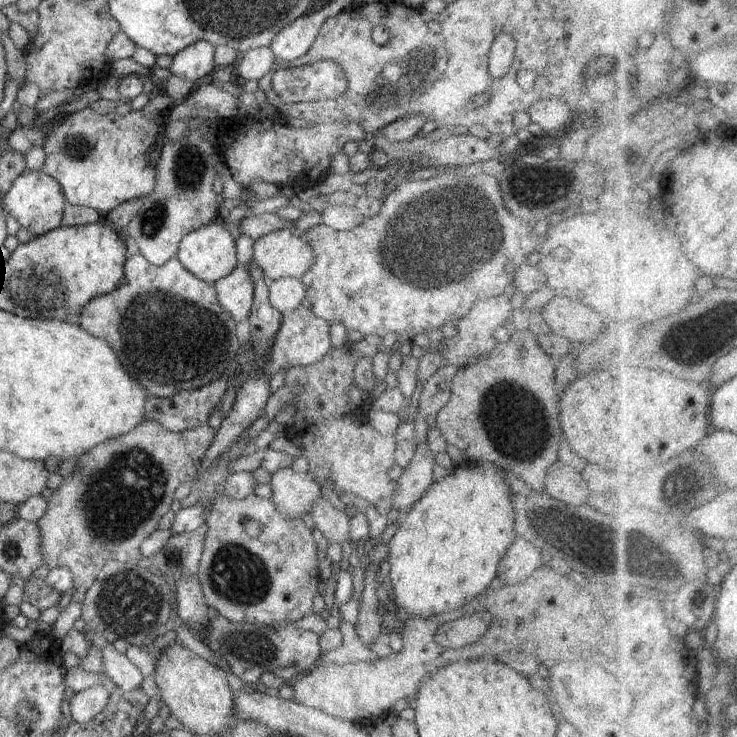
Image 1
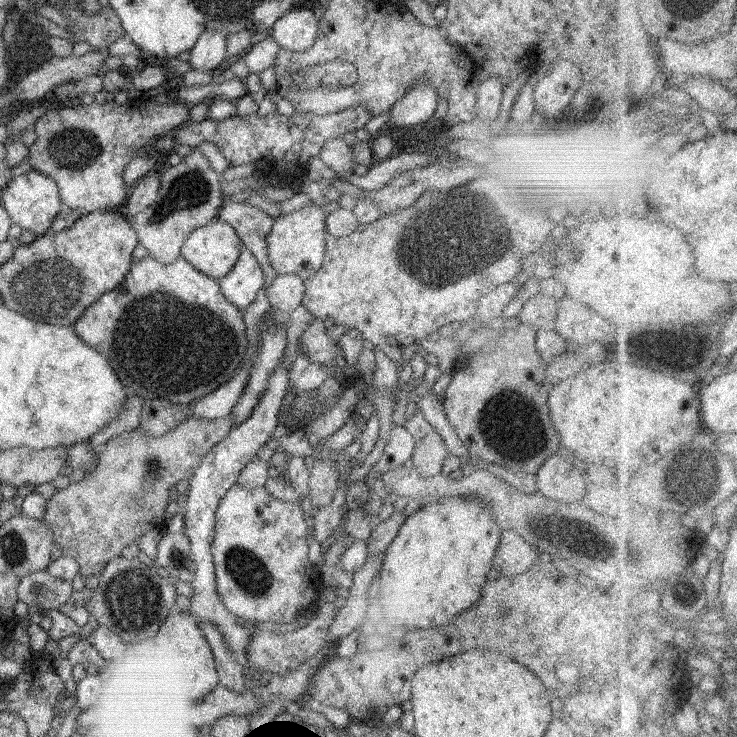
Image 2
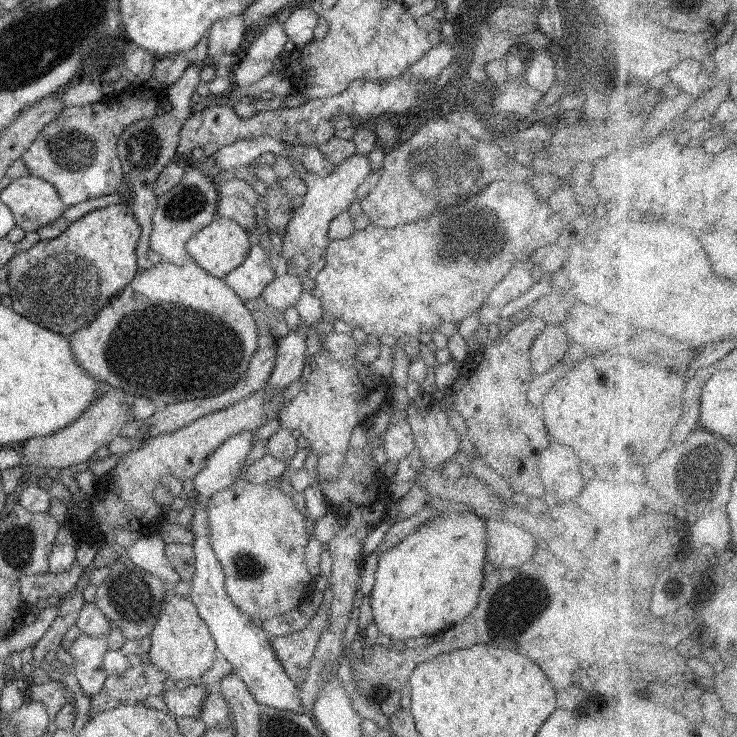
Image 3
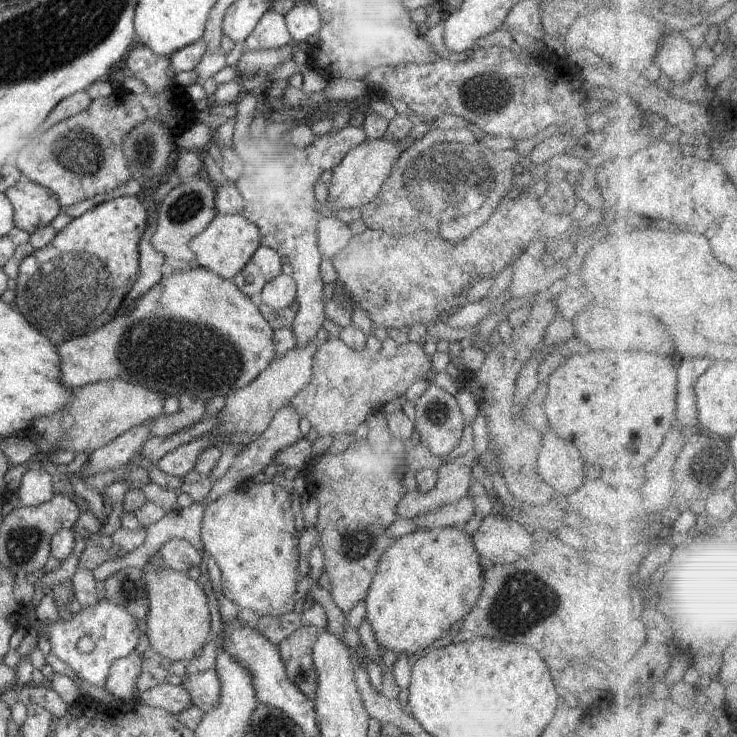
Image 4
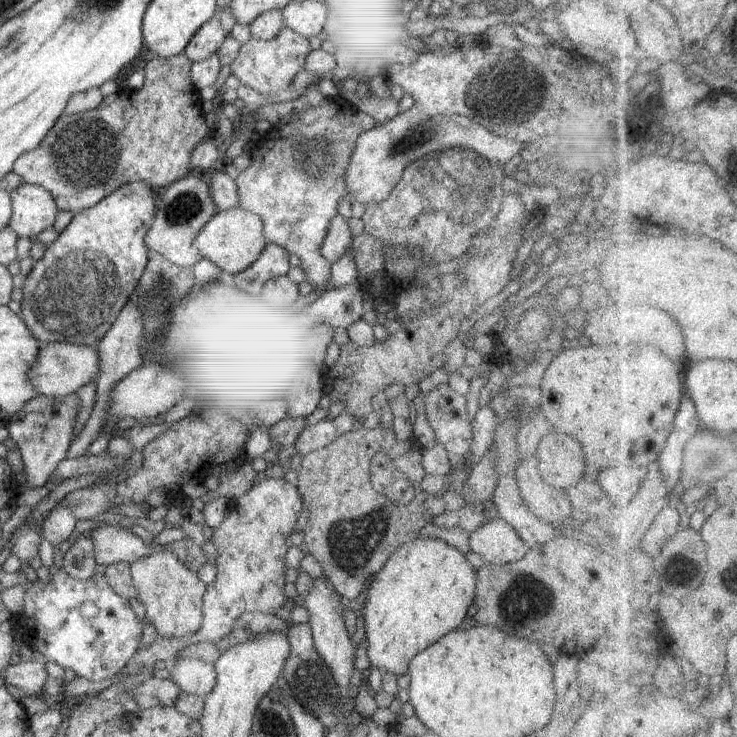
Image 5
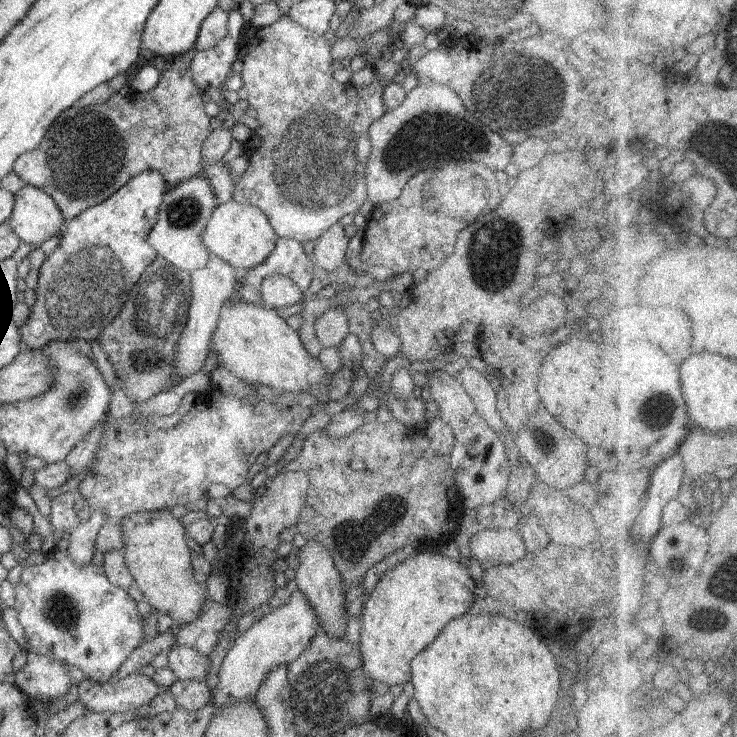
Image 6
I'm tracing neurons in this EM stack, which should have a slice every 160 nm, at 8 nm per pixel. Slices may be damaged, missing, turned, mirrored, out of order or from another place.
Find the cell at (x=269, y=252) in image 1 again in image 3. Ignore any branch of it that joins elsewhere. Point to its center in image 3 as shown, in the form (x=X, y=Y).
(x=306, y=239)

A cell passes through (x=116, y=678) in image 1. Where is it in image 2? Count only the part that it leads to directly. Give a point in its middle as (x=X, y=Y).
(x=107, y=642)

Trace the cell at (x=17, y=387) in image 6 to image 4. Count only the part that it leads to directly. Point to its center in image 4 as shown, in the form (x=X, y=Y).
(x=193, y=336)

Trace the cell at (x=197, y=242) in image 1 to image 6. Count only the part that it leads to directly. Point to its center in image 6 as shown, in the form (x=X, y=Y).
(x=241, y=235)

